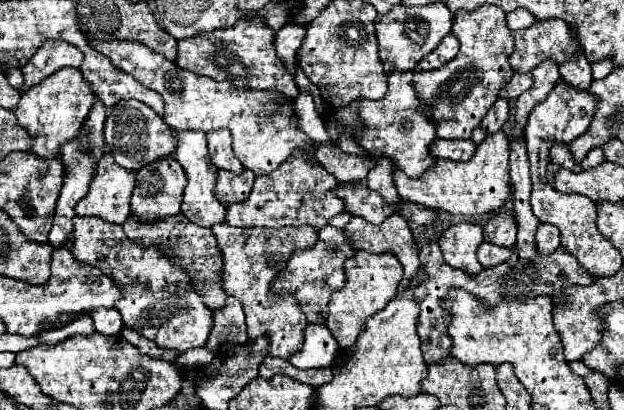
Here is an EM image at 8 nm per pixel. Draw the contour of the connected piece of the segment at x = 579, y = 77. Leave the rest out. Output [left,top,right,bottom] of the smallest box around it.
[561,28,593,90]

